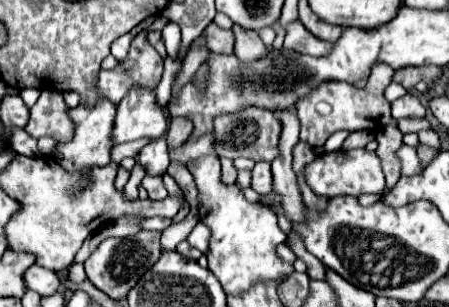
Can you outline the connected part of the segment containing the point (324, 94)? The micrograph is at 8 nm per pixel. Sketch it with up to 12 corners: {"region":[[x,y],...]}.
{"region":[[389,64],[369,84],[325,80],[297,100],[301,140],[323,146],[337,130],[395,122],[383,90]]}

